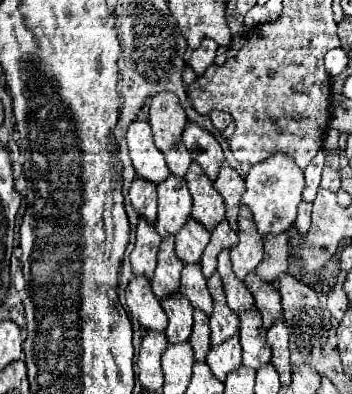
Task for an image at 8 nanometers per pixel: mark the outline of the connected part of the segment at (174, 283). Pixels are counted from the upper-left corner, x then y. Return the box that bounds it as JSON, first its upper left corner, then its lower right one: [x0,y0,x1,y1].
[152,236,184,300]

